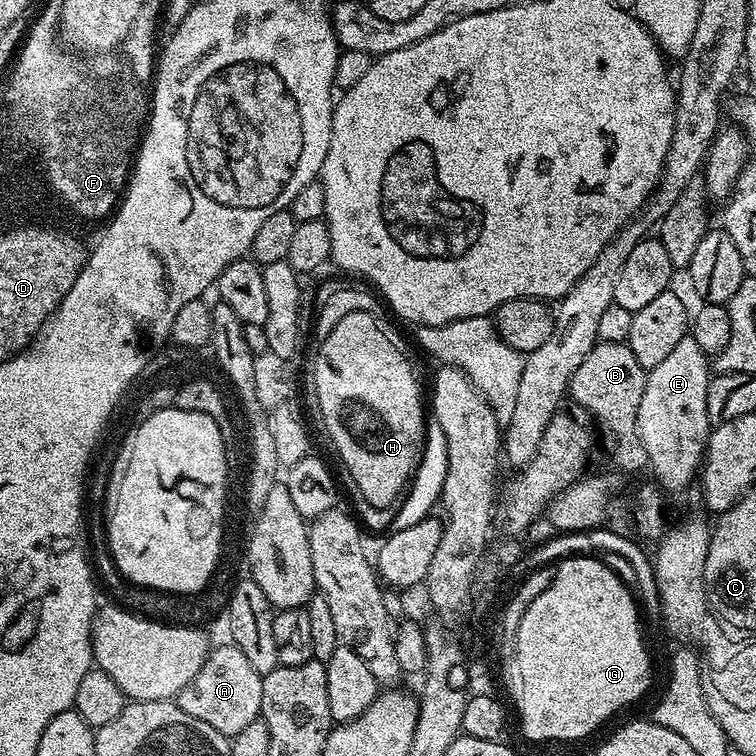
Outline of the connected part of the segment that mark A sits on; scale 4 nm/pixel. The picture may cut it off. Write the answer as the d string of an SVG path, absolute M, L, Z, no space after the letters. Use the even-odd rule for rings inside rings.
M225 642L221 648L213 647L209 651L208 660L202 670L198 670L196 677L180 691L174 703L186 710L190 718L199 718L230 738L260 716L262 676L254 670L254 666L250 666L242 650L238 650L231 642Z

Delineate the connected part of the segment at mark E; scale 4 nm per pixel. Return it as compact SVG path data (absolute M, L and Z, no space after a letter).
M690 334L684 336L682 342L678 342L678 346L674 346L674 351L663 362L658 362L658 366L654 366L647 373L642 402L638 406L638 434L642 438L642 446L646 446L648 468L656 475L655 483L665 493L680 492L683 488L690 487L691 484L693 487L704 463L704 451L708 445L710 431L706 414L709 379L710 358L702 350L702 346L698 346L698 342L694 342L694 338Z

